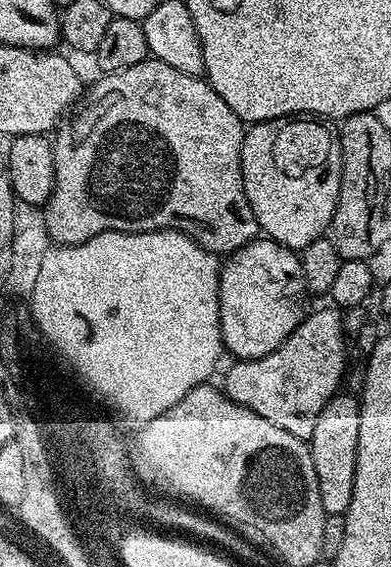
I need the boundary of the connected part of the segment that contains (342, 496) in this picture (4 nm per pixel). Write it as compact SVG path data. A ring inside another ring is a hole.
M337 394L323 407L309 441L313 470L317 470L317 490L321 490L321 506L328 516L341 516L349 510L349 502L353 498L353 478L357 470L357 430L361 430L359 402L354 395L343 395Z

